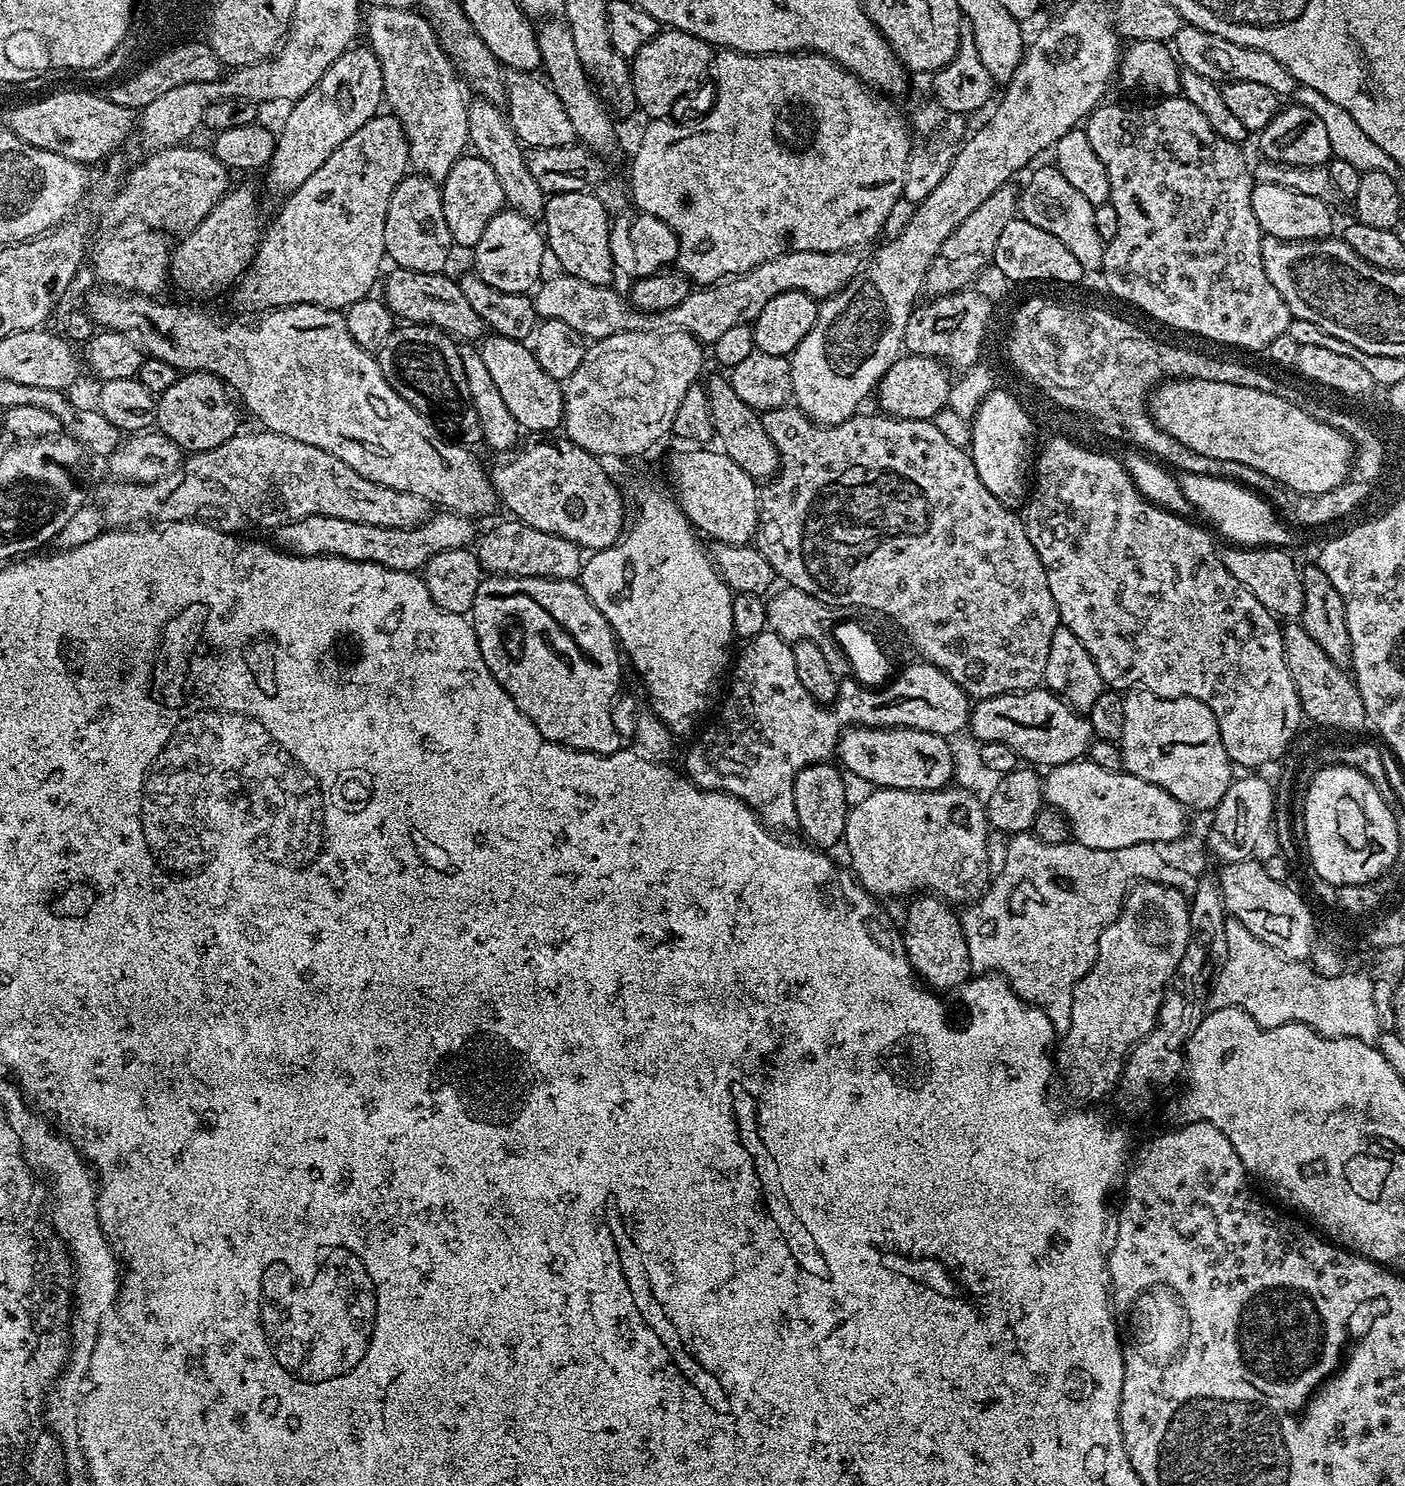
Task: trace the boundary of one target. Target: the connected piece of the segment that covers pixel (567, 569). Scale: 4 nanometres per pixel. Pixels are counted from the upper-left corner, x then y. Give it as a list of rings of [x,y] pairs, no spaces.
[[[507,518],[496,524],[484,537],[479,537],[474,551],[480,559],[480,567],[494,576],[537,576],[555,580],[576,580],[584,568],[585,553],[579,544],[570,542],[558,534],[546,534],[546,530],[534,530],[521,520]]]

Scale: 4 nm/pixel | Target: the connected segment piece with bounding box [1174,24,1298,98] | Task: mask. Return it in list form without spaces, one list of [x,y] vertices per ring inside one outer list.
[[[1184,24],[1178,30],[1174,41],[1174,52],[1179,63],[1187,71],[1202,74],[1202,78],[1210,78],[1217,82],[1259,82],[1274,90],[1282,98],[1288,98],[1295,93],[1298,85],[1294,74],[1278,62],[1278,58],[1266,54],[1266,50],[1254,50],[1246,46],[1238,46],[1226,38],[1218,38],[1218,34],[1210,34],[1206,30],[1198,30],[1193,24]]]

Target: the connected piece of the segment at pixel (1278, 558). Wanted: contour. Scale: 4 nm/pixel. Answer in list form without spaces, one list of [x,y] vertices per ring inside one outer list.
[[[1228,546],[1220,552],[1220,560],[1270,610],[1273,616],[1283,618],[1283,616],[1292,616],[1288,618],[1299,617],[1304,601],[1304,578],[1301,569],[1296,569],[1296,564],[1292,561],[1291,551],[1283,547],[1239,547]]]

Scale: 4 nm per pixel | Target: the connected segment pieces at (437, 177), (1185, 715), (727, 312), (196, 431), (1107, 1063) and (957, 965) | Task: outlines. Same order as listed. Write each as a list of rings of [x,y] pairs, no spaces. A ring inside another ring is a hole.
[[[382,6],[372,8],[366,16],[366,32],[372,43],[371,55],[378,58],[382,66],[382,82],[384,98],[391,115],[395,116],[404,127],[408,139],[408,159],[411,167],[421,176],[428,176],[437,182],[443,182],[446,174],[450,174],[450,166],[465,155],[469,147],[467,110],[469,101],[464,98],[460,89],[461,77],[457,73],[457,65],[453,63],[432,28],[427,16],[412,8],[391,8]]]
[[[1128,690],[1123,697],[1126,722],[1122,725],[1122,738],[1118,741],[1123,771],[1166,790],[1166,794],[1184,805],[1185,809],[1197,808],[1205,813],[1214,810],[1218,802],[1222,802],[1222,794],[1226,794],[1232,784],[1234,765],[1226,754],[1226,746],[1222,746],[1222,734],[1210,706],[1183,694],[1178,698],[1162,698],[1152,692]]]
[[[855,251],[847,252],[787,252],[770,262],[762,262],[757,268],[741,276],[725,278],[719,282],[692,290],[684,302],[679,302],[666,313],[668,324],[673,329],[689,332],[705,345],[715,344],[730,326],[755,322],[762,314],[762,306],[778,294],[805,292],[813,298],[827,298],[841,290],[856,277],[862,267],[862,260]]]
[[[185,372],[177,375],[170,390],[159,393],[155,427],[170,438],[170,442],[177,444],[181,453],[214,450],[214,446],[222,446],[222,442],[237,435],[241,425],[236,408],[237,401],[224,381],[209,372]]]
[[[1136,882],[1127,889],[1120,913],[1102,930],[1098,938],[1092,969],[1074,986],[1070,1006],[1070,1026],[1054,1052],[1054,1068],[1064,1084],[1080,1100],[1100,1100],[1120,1083],[1124,1062],[1132,1047],[1155,1026],[1160,1018],[1164,989],[1172,983],[1178,962],[1186,954],[1186,942],[1192,933],[1188,921],[1189,901],[1178,888],[1159,882]]]
[[[935,894],[913,895],[907,904],[908,909],[904,912],[902,943],[913,973],[929,989],[956,987],[959,989],[968,982],[974,969],[957,909],[949,901]]]

